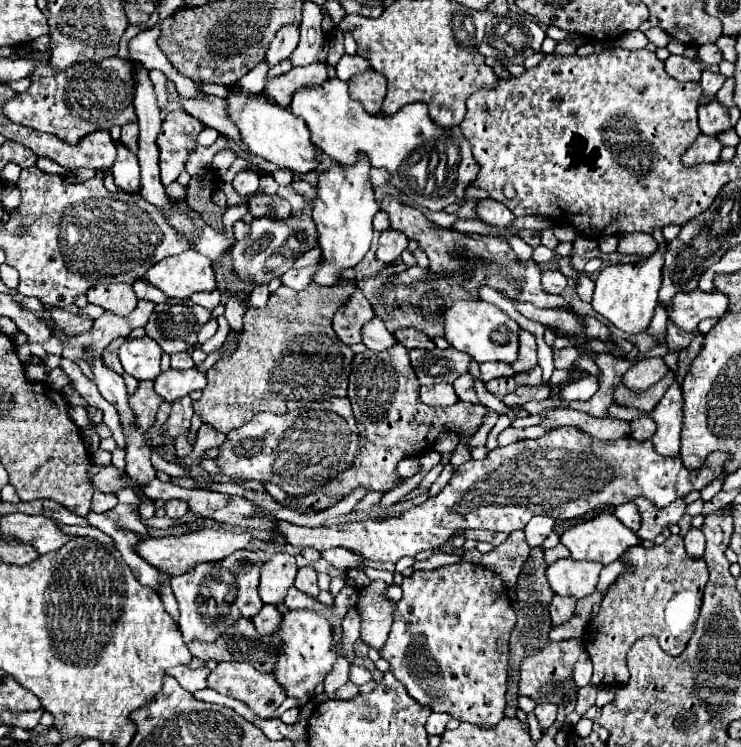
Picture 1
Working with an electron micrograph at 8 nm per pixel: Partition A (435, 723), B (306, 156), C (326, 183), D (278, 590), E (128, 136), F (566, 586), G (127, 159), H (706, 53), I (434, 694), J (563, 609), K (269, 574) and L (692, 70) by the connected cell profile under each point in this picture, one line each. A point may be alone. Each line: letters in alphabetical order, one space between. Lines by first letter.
A
B
C
D K
E
F
G
H
I
J
L

